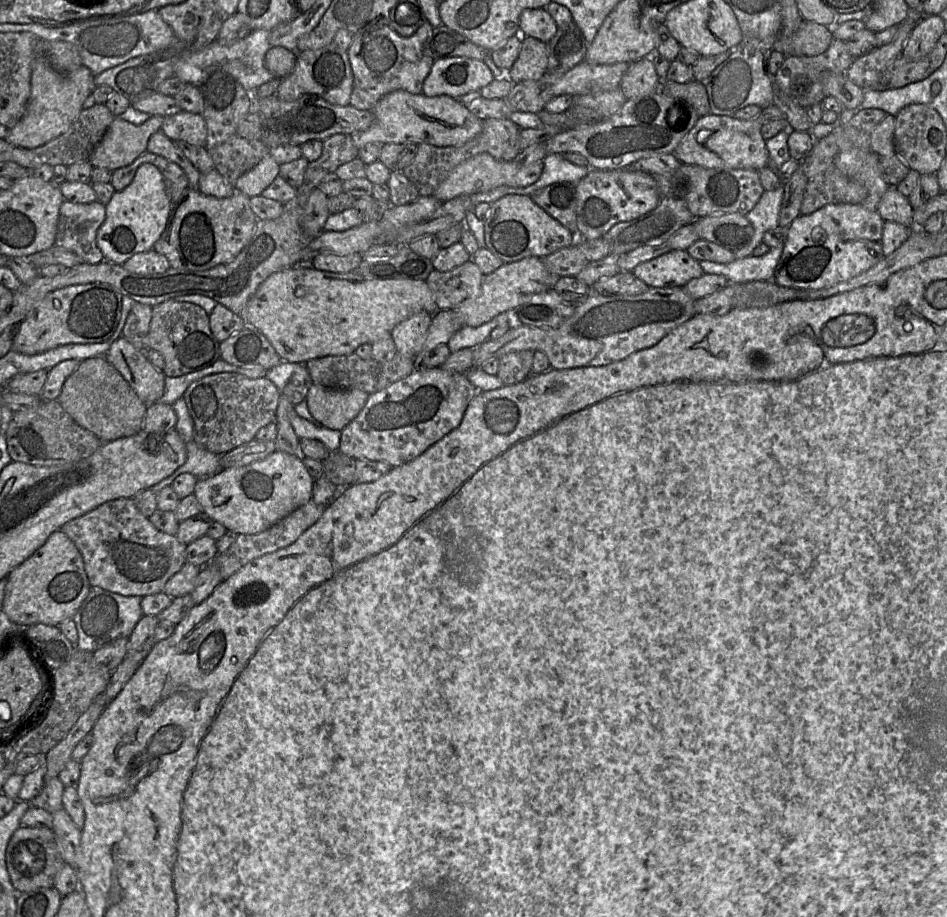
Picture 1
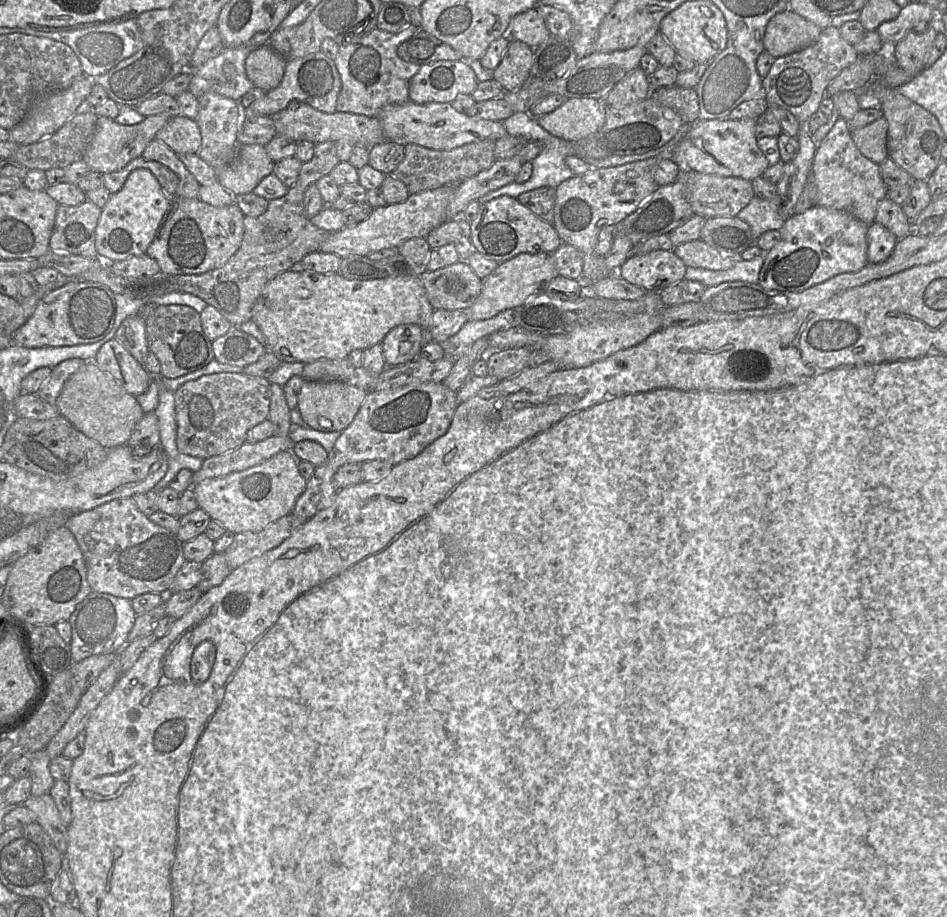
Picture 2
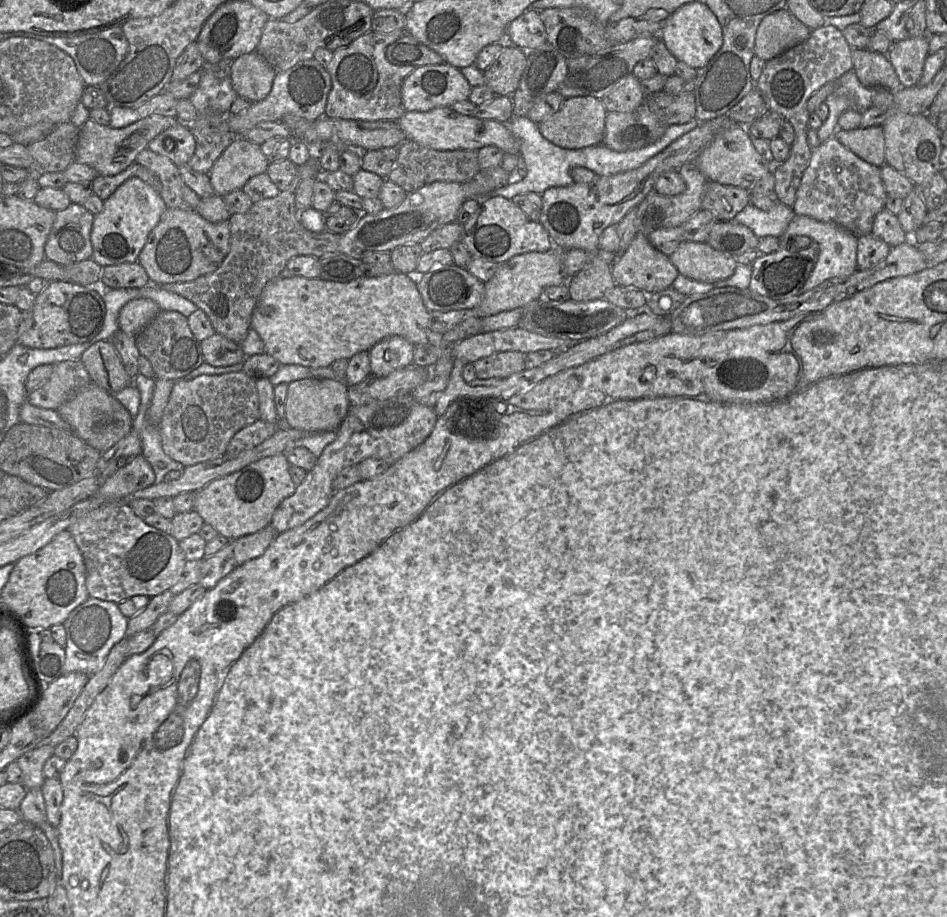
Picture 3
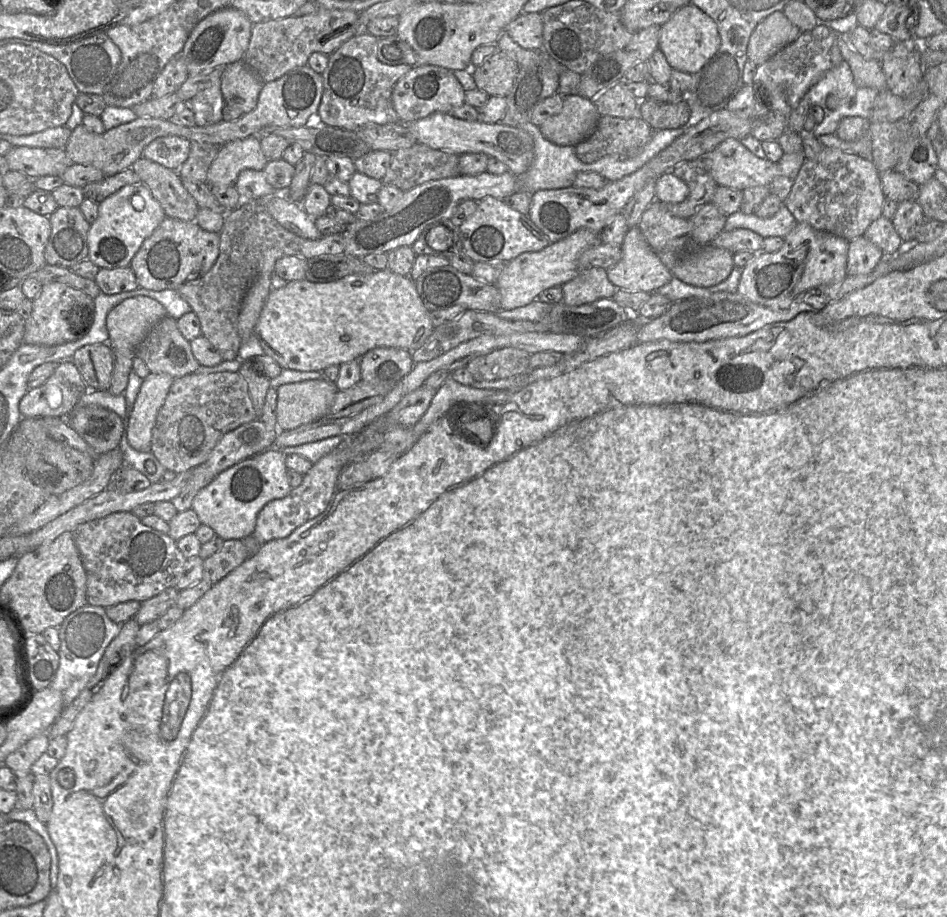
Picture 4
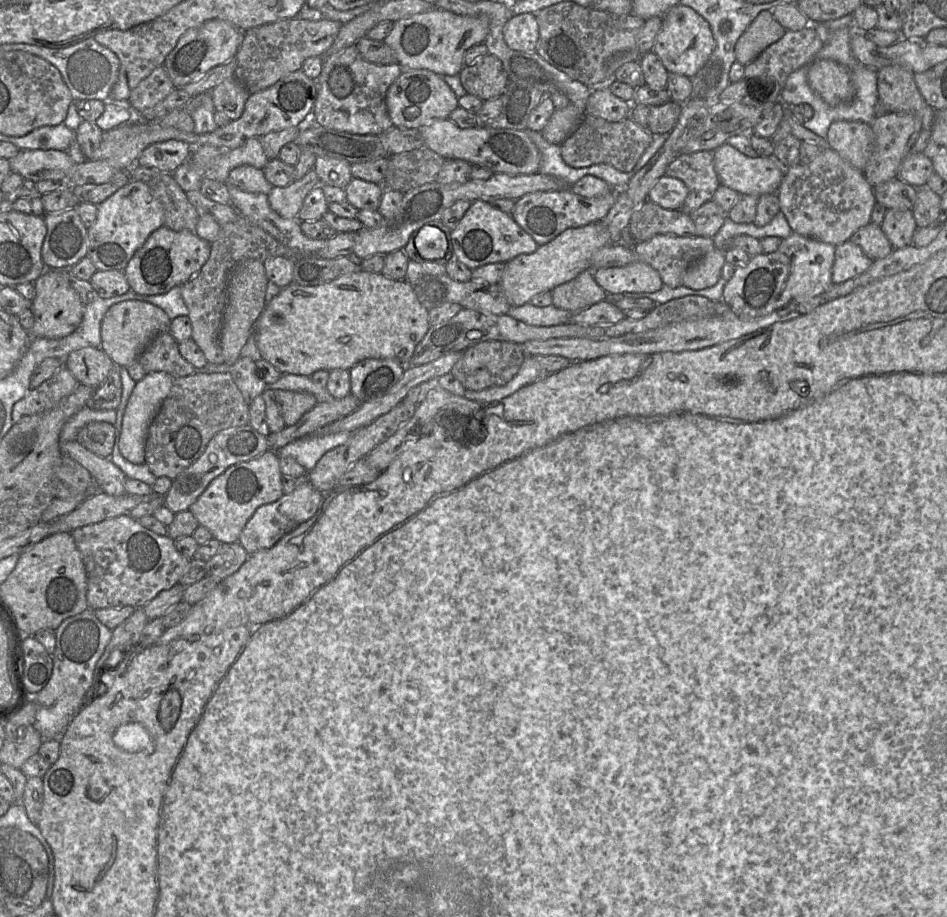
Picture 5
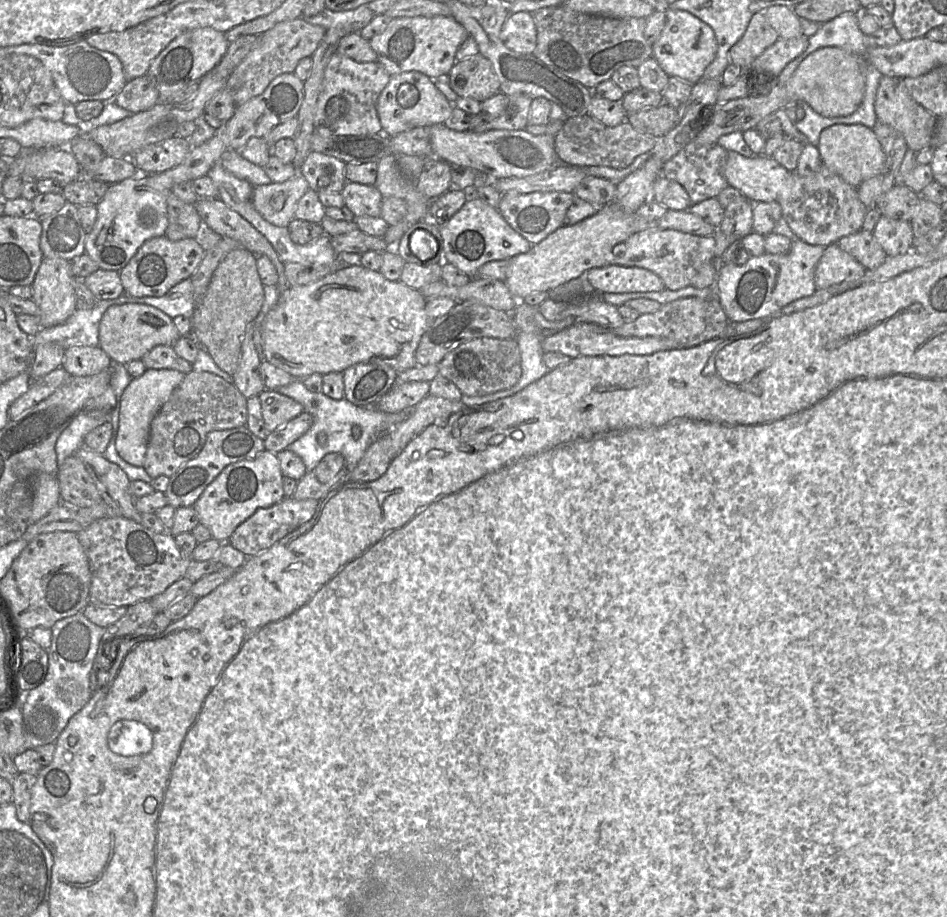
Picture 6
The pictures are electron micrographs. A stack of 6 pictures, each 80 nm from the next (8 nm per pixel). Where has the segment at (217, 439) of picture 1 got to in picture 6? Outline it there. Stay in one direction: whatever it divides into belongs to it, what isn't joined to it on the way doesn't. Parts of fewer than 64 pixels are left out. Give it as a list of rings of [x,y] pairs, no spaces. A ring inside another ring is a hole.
[[[190,371],[151,421],[144,469],[153,479],[171,477],[200,453],[209,432],[244,426],[247,415],[247,398],[234,383],[210,372]]]

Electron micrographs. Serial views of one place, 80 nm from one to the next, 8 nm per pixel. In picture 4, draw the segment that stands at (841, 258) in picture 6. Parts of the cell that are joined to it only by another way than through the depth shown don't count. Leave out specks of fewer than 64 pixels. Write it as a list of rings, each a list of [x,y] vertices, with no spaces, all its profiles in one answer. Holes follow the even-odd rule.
[[[865,237],[849,241],[847,275],[857,276],[872,271],[885,257],[883,251]]]

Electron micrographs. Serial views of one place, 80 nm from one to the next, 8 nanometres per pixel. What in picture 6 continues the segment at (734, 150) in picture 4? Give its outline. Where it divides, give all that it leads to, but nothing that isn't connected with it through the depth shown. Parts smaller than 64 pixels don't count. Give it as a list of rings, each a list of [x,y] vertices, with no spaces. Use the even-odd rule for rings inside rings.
[[[734,151],[727,153],[727,182],[753,203],[777,201],[788,185],[791,173],[773,157],[755,155],[747,158]]]

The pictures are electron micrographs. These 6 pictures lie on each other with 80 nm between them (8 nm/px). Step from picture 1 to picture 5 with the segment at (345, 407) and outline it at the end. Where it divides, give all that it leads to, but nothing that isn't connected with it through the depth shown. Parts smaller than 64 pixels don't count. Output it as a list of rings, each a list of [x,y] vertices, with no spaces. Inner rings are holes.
[[[266,389],[261,396],[266,405],[266,421],[271,433],[296,424],[318,403],[309,392]]]

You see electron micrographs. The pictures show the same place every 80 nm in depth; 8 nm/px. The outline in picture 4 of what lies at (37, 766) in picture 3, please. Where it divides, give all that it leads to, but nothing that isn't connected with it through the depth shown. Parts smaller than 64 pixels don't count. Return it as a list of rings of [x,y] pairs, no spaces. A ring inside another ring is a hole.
[[[47,733],[40,734],[5,759],[4,765],[10,768],[16,776],[27,776],[31,773],[32,765],[46,753],[49,745]]]

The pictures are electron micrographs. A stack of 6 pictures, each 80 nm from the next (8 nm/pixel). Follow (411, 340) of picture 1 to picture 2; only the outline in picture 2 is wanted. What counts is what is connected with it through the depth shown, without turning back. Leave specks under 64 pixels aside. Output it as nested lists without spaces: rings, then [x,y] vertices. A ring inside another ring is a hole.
[[[401,324],[381,342],[387,366],[398,366],[416,359],[427,342],[426,330],[417,324]]]

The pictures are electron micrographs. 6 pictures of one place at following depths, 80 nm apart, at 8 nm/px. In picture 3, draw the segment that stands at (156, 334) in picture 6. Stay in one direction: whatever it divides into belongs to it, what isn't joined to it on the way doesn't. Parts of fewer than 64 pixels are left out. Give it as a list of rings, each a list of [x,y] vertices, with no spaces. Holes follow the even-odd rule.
[[[133,299],[120,310],[119,329],[128,335],[137,336],[160,312],[160,306],[151,299]]]

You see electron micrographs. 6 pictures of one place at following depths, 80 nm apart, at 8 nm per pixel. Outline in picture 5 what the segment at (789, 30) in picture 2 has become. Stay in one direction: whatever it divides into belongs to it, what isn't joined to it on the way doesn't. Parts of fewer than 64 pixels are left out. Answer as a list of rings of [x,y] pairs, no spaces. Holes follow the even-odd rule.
[[[770,10],[761,11],[736,42],[736,62],[748,65],[785,33],[786,30],[773,17]]]

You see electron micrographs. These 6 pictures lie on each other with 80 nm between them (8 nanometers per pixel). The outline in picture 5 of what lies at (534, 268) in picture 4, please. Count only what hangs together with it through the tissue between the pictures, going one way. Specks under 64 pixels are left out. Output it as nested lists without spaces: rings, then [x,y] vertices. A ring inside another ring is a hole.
[[[603,221],[585,226],[568,228],[533,253],[520,254],[506,263],[500,285],[511,306],[529,303],[537,294],[552,291],[555,287],[591,269],[593,255],[602,247],[611,244],[612,238]]]

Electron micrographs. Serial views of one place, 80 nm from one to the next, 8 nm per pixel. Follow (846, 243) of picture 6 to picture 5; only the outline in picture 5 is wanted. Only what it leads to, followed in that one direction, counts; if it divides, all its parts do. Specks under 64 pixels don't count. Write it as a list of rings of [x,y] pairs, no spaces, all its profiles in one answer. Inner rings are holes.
[[[868,223],[850,238],[873,261],[889,256],[894,248],[879,225]]]

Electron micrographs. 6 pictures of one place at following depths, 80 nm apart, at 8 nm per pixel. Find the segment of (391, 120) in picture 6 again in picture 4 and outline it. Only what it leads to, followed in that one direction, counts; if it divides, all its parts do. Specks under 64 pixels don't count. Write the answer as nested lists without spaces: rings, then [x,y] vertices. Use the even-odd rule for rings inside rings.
[[[434,65],[413,66],[395,84],[392,92],[392,102],[399,121],[409,124],[434,113],[451,113],[464,104],[465,90],[454,72]]]

